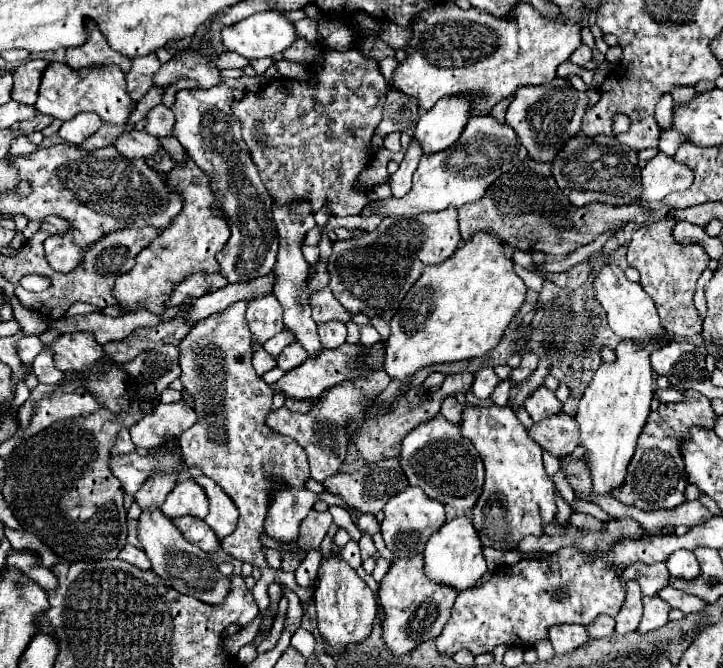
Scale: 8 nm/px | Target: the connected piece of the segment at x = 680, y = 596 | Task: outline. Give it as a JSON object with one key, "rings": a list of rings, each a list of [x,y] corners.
{"rings":[[[668,585],[658,597],[664,599],[670,607],[676,607],[676,609],[680,609],[680,611],[684,611],[684,613],[700,611],[700,609],[706,605],[702,599],[692,597],[692,595],[686,595],[686,593],[682,593],[682,591],[676,591],[676,589],[670,587],[670,585]]]}

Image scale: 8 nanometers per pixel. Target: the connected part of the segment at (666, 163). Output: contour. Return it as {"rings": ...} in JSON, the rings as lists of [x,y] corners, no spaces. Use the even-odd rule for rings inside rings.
{"rings":[[[658,153],[654,159],[646,163],[642,169],[642,193],[636,203],[642,201],[662,201],[666,195],[674,191],[684,191],[692,185],[692,171],[676,163],[672,157]]]}

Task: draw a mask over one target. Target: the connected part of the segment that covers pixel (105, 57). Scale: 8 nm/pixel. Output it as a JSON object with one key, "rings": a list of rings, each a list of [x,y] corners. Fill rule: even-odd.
{"rings":[[[88,25],[88,41],[80,47],[72,47],[66,51],[66,63],[72,69],[82,69],[88,65],[118,65],[124,73],[130,71],[132,61],[124,55],[120,55],[118,51],[112,51],[112,47],[108,45],[108,41],[104,39],[104,35],[98,31],[98,27]]]}

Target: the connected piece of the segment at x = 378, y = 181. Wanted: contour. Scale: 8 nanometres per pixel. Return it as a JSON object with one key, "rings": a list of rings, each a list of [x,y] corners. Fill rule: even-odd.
{"rings":[[[401,133],[401,151],[393,153],[388,151],[388,149],[382,149],[380,155],[376,155],[376,157],[370,161],[370,165],[360,173],[360,179],[358,179],[358,185],[356,185],[356,187],[362,189],[362,191],[368,191],[368,189],[374,189],[374,187],[382,185],[384,181],[388,181],[390,179],[390,175],[388,175],[388,171],[386,171],[388,161],[394,159],[397,163],[401,163],[410,145],[410,141],[411,138],[407,134]]]}

